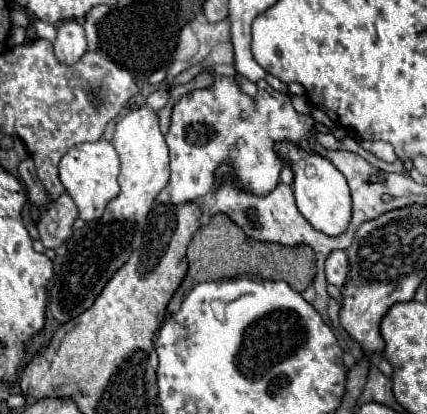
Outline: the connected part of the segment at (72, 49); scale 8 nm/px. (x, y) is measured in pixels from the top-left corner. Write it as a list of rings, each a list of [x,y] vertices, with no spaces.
[[[64,21],[58,27],[58,37],[54,41],[54,55],[62,65],[74,65],[86,53],[86,37],[82,25],[76,21]]]

